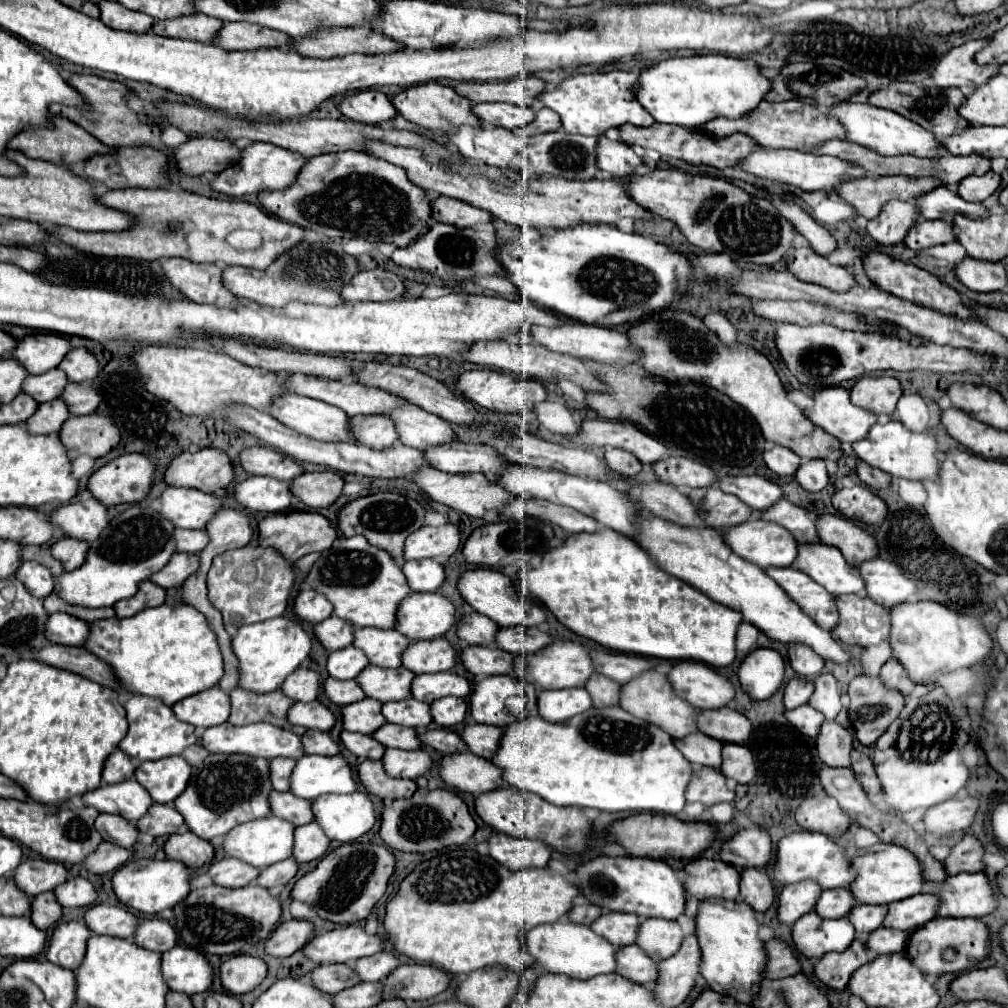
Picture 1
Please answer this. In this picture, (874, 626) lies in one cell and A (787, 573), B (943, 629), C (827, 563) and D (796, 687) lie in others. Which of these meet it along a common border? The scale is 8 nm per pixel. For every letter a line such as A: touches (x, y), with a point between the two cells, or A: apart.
A: touches (838, 613)
B: touches (890, 625)
C: touches (850, 594)
D: apart

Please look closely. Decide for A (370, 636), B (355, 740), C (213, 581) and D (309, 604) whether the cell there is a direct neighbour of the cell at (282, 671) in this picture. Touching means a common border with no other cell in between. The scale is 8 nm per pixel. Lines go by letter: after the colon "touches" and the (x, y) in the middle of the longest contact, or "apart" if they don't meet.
A: apart
B: apart
C: touches (258, 622)
D: touches (304, 622)

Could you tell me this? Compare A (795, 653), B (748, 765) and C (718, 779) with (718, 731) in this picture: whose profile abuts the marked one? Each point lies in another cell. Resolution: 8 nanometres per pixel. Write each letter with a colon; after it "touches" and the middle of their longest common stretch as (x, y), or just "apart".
A: apart
B: touches (734, 743)
C: apart

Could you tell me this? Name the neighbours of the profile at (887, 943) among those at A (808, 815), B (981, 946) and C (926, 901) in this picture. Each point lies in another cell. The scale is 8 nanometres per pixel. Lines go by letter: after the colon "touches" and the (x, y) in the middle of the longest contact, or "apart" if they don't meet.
A: apart
B: touches (907, 942)
C: touches (897, 928)

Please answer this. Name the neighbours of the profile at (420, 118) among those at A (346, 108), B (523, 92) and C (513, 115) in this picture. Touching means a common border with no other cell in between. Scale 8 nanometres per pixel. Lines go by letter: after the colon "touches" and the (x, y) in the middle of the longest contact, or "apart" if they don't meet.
A: touches (393, 105)
B: touches (463, 96)
C: touches (474, 114)

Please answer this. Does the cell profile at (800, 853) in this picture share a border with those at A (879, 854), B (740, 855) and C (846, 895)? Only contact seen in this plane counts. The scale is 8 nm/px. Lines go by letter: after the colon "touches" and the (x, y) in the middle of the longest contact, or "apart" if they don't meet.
A: touches (854, 870)
B: touches (773, 854)
C: touches (835, 887)

